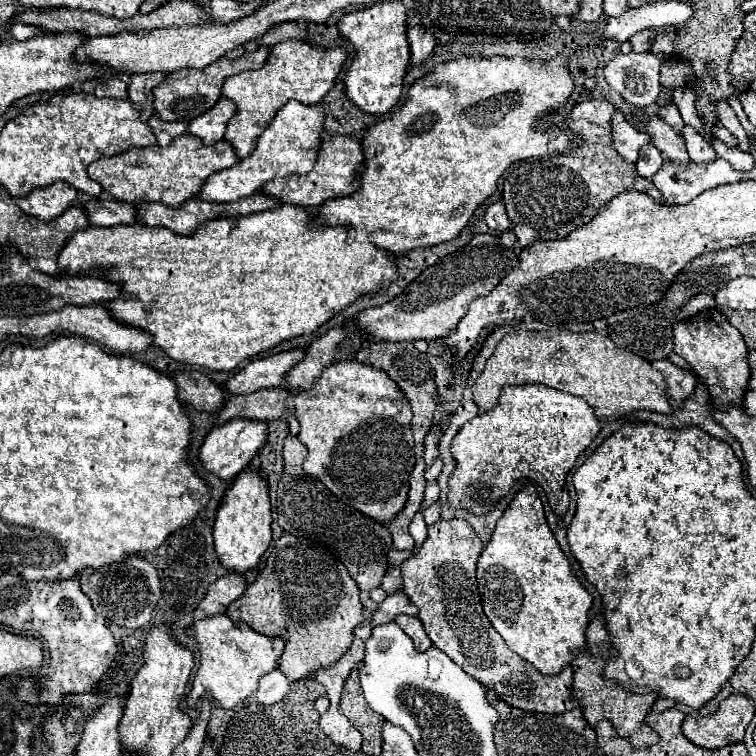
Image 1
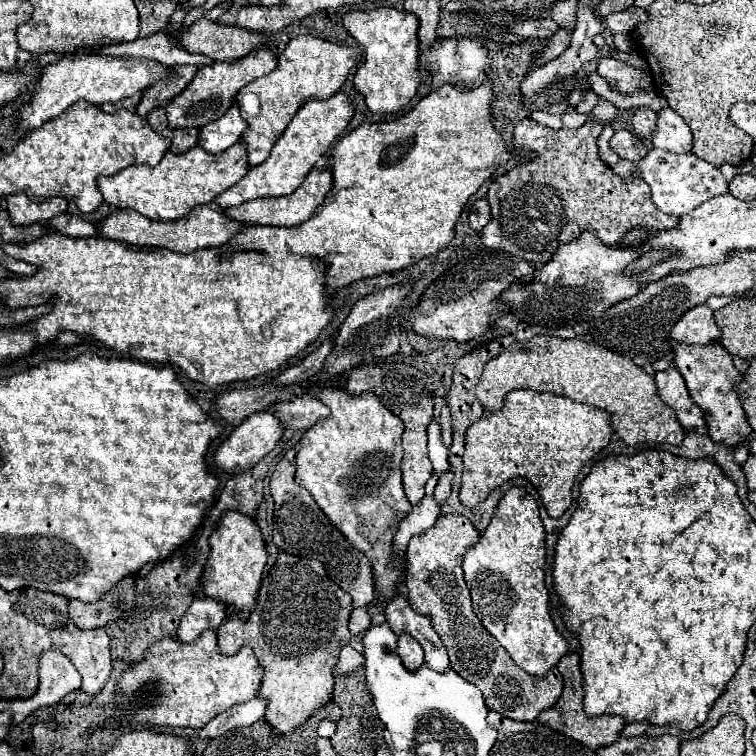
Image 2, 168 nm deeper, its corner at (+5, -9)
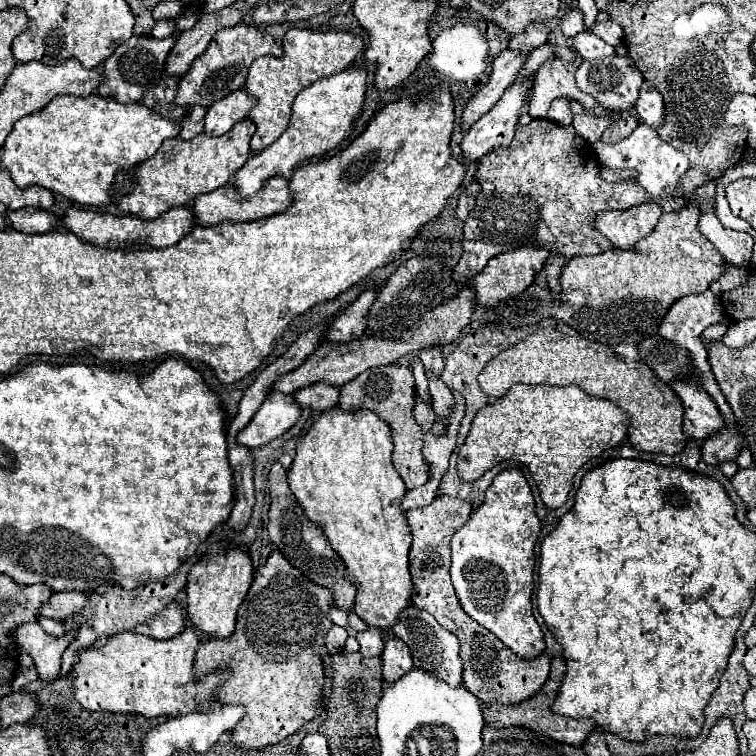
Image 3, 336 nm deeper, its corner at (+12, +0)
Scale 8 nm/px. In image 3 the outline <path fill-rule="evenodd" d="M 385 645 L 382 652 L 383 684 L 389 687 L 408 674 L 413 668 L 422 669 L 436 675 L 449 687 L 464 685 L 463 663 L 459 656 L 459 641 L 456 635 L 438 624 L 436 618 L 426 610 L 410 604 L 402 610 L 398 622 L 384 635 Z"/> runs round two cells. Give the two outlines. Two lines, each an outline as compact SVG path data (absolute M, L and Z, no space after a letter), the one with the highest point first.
M410 604L409 607L401 611L398 622L391 627L390 631L397 639L401 639L405 645L408 645L413 668L436 675L436 678L444 681L449 687L455 688L464 685L459 641L456 635L440 626L431 613Z
M393 632L384 635L385 645L382 652L383 684L389 687L395 681L408 674L413 669L408 645L397 639Z

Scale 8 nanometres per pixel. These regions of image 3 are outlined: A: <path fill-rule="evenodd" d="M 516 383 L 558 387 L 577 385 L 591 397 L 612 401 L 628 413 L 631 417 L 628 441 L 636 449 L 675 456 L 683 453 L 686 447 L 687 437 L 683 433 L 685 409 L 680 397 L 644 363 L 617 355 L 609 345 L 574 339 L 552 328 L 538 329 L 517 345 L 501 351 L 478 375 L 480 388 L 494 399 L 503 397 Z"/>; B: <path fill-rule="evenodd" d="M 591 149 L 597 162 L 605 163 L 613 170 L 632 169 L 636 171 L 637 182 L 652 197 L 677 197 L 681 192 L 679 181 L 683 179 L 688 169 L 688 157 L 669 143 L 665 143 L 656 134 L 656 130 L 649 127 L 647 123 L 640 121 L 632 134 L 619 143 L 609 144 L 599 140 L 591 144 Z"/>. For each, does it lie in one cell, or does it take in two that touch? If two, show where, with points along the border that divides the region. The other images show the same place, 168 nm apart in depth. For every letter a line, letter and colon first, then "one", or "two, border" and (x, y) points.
A: one
B: one

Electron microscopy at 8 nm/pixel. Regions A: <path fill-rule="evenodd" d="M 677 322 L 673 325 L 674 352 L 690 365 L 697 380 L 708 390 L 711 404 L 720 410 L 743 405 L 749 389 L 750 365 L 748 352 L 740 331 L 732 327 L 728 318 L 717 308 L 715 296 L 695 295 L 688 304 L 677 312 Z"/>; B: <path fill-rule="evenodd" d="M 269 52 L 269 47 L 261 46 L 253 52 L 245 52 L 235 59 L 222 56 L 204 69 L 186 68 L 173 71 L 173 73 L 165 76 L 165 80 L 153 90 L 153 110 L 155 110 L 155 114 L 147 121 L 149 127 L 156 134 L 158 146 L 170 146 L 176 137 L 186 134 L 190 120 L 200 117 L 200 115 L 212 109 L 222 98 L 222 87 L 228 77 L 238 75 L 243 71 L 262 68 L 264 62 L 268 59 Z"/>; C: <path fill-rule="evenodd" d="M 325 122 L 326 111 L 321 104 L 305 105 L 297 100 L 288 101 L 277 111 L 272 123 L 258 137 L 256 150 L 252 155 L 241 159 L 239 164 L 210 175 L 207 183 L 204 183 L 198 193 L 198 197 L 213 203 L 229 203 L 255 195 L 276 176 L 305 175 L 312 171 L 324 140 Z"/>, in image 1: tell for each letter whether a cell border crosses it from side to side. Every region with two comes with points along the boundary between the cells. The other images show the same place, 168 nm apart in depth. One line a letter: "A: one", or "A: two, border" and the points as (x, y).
A: two, border (716, 308), (705, 308), (695, 312), (687, 319), (677, 320)
B: two, border (155, 114), (166, 121), (186, 120), (188, 122)
C: one

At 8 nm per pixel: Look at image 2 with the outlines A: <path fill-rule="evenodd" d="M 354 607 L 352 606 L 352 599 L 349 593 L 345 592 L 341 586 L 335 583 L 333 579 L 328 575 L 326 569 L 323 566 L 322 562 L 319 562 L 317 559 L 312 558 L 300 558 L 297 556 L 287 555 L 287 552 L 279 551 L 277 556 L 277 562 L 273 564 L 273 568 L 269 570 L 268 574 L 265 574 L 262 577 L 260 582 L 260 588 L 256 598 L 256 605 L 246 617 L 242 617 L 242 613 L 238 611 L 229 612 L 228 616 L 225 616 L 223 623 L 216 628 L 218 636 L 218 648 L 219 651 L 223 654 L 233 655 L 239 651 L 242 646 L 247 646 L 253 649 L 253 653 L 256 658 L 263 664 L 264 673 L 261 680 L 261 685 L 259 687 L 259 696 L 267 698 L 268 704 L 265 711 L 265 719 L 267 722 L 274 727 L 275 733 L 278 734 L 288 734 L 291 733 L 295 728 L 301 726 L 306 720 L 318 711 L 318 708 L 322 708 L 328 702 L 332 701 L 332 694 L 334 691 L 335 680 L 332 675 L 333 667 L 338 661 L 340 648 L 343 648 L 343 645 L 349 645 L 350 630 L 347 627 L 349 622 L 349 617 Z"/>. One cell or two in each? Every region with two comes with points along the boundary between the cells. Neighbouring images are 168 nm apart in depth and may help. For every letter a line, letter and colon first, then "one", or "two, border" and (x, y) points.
A: one

